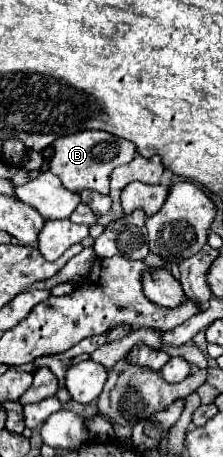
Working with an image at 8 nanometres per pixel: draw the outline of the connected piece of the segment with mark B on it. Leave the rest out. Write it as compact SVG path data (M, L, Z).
M80 131L80 133L74 133L74 135L66 135L66 137L60 137L58 141L52 143L52 157L46 161L46 157L40 153L40 151L30 151L28 153L28 159L26 163L22 165L26 171L32 171L32 169L40 169L40 167L48 167L48 171L52 171L54 175L60 177L62 185L74 193L80 193L84 189L92 189L92 191L98 191L102 195L108 195L110 193L110 173L122 165L122 163L130 163L136 155L136 145L126 141L126 139L120 139L120 137L114 137L106 131Z

